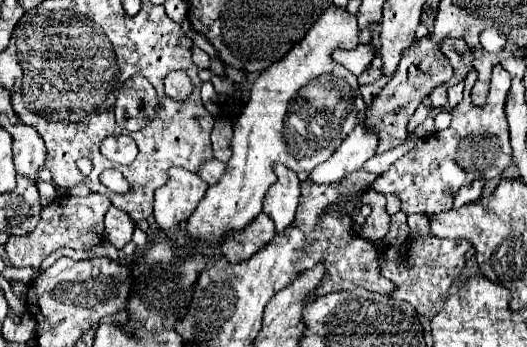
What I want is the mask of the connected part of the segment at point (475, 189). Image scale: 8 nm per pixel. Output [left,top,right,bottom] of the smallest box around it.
[454,179,484,209]

